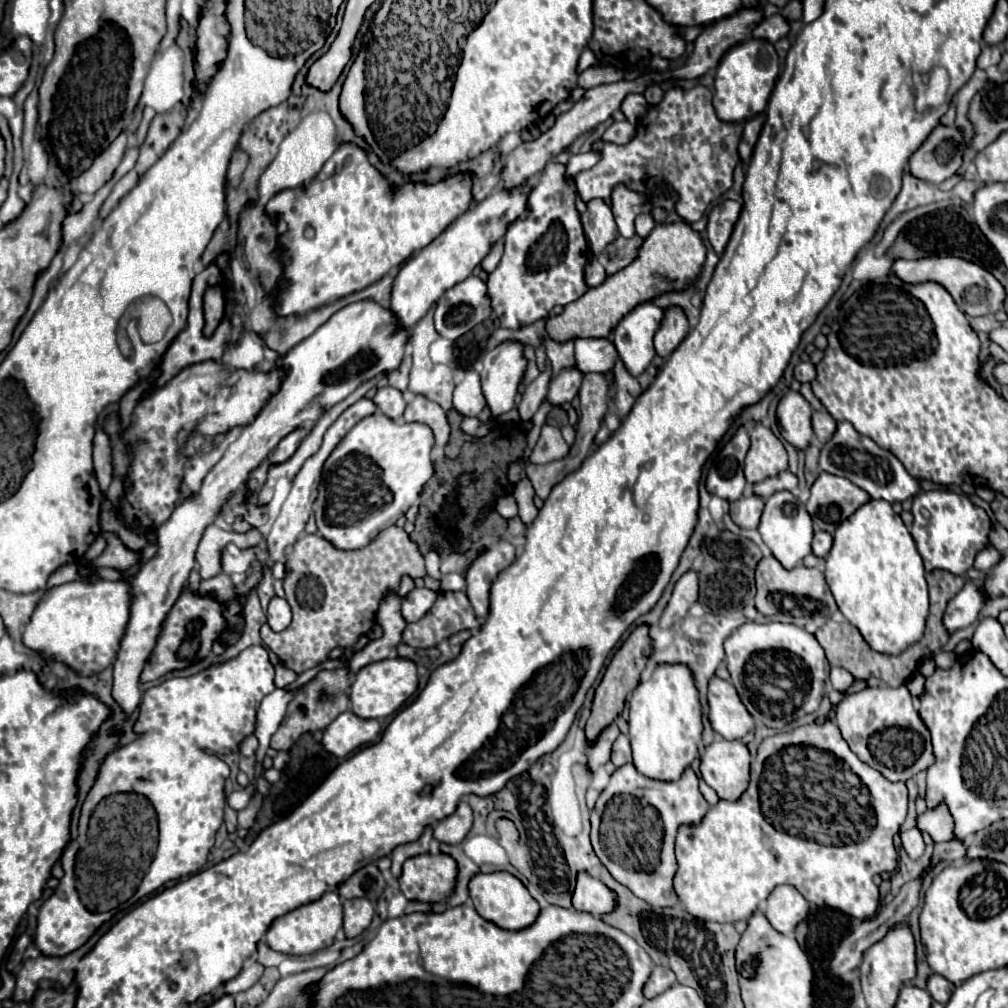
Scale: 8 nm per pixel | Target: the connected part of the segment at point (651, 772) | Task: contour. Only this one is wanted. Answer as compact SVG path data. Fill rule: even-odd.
M659 664L651 678L641 682L629 700L629 740L633 748L635 768L655 780L679 780L683 770L699 756L699 742L703 734L703 706L695 684L695 674L687 664Z

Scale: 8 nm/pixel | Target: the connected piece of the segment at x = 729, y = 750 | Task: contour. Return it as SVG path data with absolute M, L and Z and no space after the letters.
M715 740L701 752L701 776L723 800L737 800L749 784L749 750L741 740Z

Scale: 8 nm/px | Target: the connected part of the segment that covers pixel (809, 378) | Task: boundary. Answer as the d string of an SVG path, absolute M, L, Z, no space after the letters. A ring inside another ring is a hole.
M801 362L795 366L795 378L799 382L813 382L815 380L815 364Z

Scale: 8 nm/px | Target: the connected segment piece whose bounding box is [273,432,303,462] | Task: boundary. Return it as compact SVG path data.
M291 432L289 436L285 436L285 438L279 442L279 446L277 446L277 452L275 452L273 462L283 462L283 460L287 460L287 458L295 452L297 440L299 440L301 434L303 434L303 432Z

